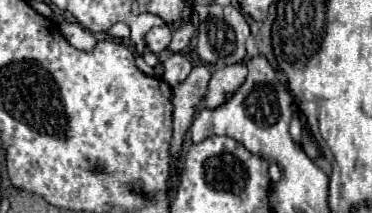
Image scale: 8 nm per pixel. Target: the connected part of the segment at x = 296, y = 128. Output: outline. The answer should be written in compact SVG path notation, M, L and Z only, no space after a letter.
M296 113L291 120L289 131L292 139L299 146L303 132L303 124L301 123L301 119L298 113Z

